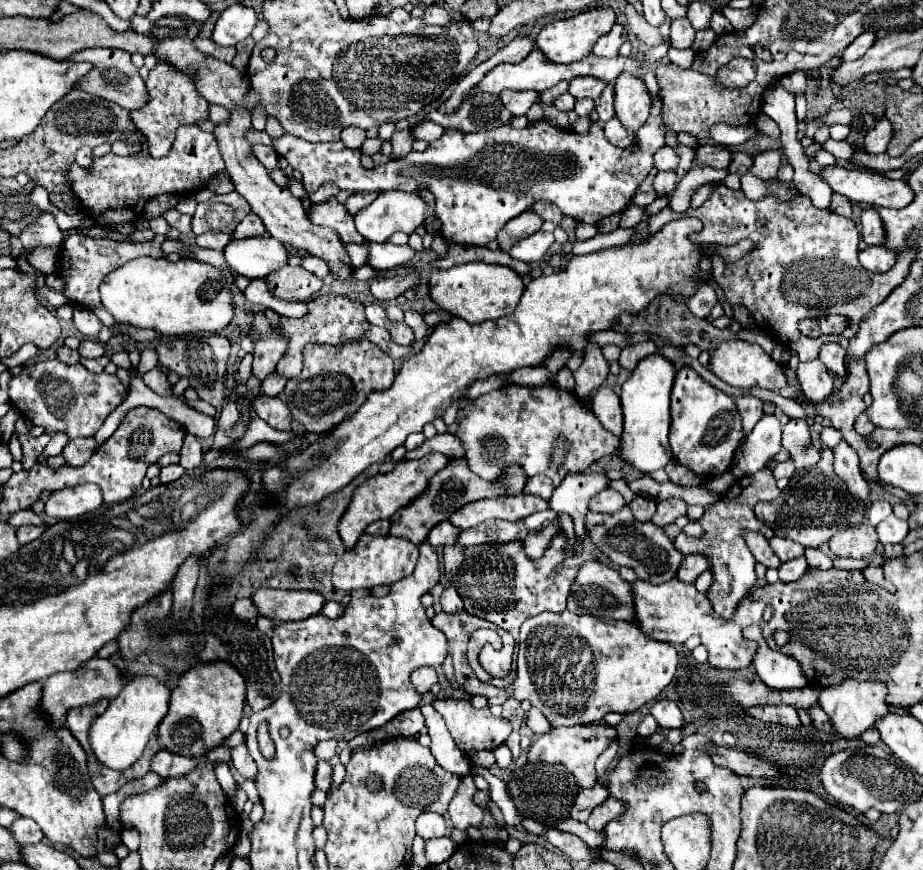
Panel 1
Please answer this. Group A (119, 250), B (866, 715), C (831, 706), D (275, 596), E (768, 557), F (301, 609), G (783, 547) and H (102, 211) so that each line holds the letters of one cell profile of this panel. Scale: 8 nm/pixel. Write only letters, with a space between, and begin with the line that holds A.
A
B C
D F
E
G
H

